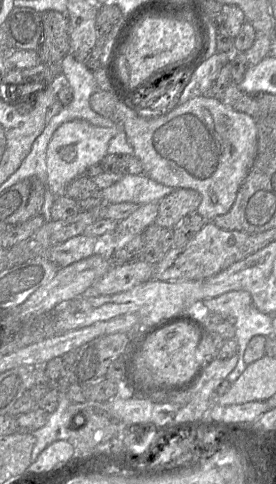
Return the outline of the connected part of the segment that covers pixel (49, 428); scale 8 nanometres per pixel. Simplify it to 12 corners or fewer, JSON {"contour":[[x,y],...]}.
{"contour":[[63,395],[61,404],[49,413],[44,426],[32,431],[35,445],[31,464],[57,440],[72,437],[72,403]]}

